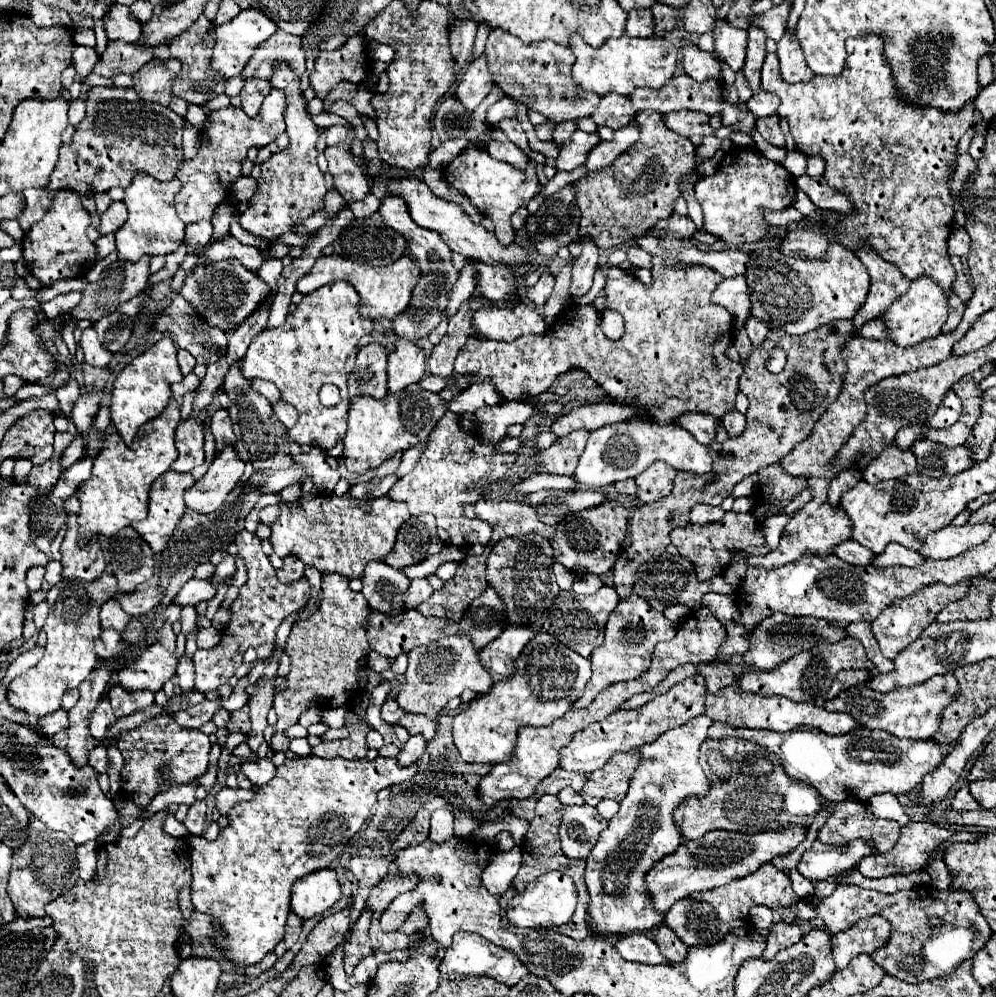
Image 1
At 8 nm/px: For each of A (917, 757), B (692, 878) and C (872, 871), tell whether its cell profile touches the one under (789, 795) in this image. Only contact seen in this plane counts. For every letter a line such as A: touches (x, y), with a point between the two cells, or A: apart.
A: touches (798, 779)
B: touches (746, 833)
C: apart

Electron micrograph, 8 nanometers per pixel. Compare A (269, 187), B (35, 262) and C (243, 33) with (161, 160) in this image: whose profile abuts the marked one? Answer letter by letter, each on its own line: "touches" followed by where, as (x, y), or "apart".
A: apart
B: touches (70, 190)
C: apart

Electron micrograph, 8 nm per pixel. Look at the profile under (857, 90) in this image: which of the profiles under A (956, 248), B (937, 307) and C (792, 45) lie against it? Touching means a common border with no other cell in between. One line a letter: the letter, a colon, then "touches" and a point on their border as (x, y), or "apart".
A: touches (946, 241)
B: touches (934, 281)
C: touches (783, 79)

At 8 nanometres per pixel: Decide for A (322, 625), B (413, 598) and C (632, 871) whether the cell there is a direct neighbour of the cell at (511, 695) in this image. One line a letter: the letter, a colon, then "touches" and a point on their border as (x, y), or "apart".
A: apart
B: apart
C: apart

